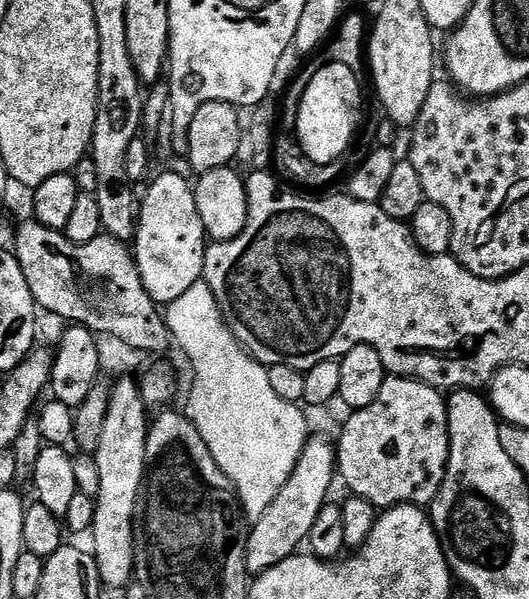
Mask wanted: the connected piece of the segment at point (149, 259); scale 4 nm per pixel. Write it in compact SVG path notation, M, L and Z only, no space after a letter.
M179 175L157 176L148 185L143 197L141 195L133 230L133 267L138 282L142 283L147 296L154 299L156 304L170 303L189 285L191 270L194 267L196 270L201 255L199 235L201 236L201 228L195 215L192 186Z

